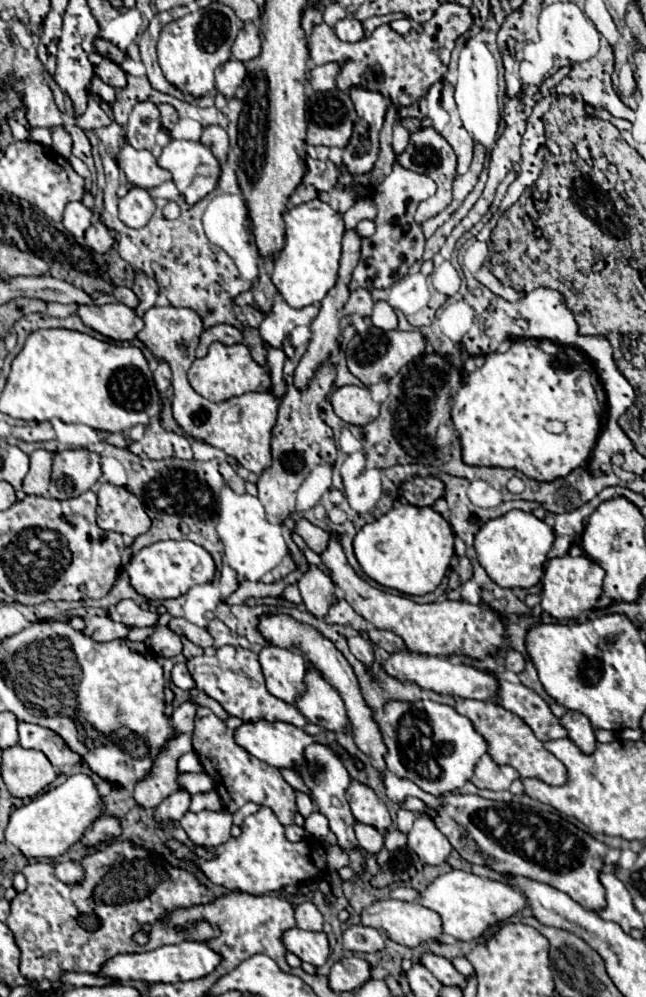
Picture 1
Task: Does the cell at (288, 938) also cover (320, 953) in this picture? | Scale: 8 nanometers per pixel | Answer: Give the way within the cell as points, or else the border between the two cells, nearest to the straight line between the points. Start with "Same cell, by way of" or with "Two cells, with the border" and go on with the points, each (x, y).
Same cell, by way of (312, 943)

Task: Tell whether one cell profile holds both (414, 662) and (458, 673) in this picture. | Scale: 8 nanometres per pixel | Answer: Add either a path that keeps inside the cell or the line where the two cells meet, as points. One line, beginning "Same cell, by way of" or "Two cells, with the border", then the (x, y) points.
Same cell, by way of (436, 665)

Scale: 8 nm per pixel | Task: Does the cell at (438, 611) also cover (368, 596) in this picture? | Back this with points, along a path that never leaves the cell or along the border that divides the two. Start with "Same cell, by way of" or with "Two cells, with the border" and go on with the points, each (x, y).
Same cell, by way of (377, 598), (369, 594)

